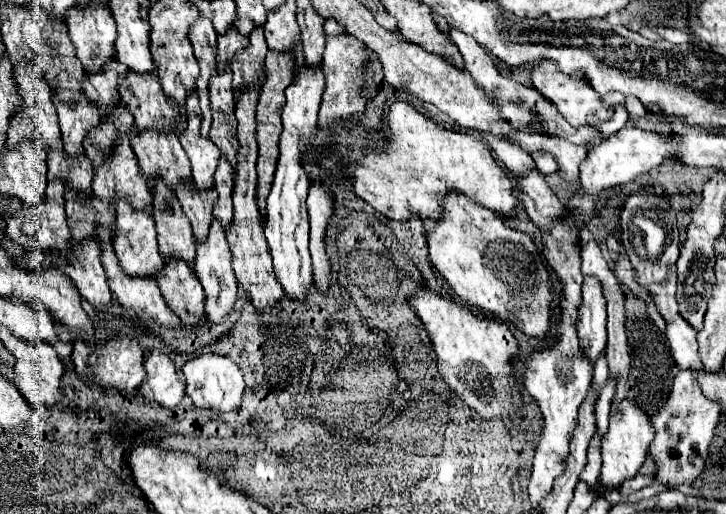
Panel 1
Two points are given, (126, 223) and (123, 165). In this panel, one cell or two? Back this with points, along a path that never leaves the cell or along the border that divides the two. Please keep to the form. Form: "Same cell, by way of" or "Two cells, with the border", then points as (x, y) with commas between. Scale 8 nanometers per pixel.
Two cells, with the border (114, 205), (117, 205), (117, 202), (125, 201), (132, 206), (132, 209), (146, 212), (147, 214), (150, 214), (153, 217)

